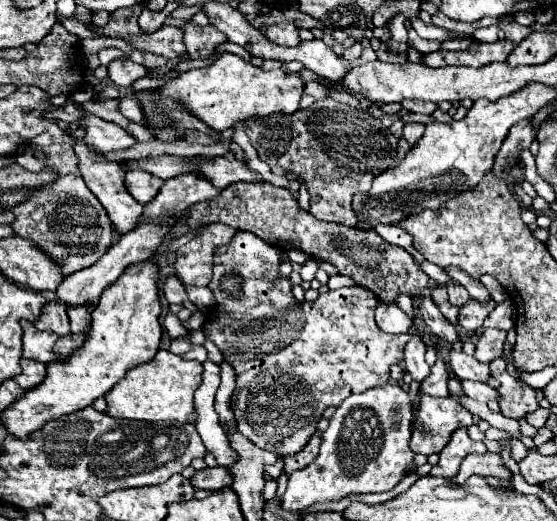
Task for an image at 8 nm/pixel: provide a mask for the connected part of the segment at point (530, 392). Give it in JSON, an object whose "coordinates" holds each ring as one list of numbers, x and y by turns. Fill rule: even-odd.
{"coordinates":[[494,358,490,362,490,374,500,382,498,392,502,392,502,402,500,402,500,412,508,418,520,418,528,412,534,412,540,404,536,398,536,390,516,382,508,372,506,372,506,362,504,358]]}

